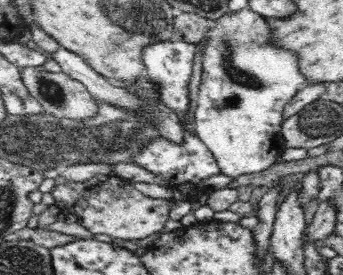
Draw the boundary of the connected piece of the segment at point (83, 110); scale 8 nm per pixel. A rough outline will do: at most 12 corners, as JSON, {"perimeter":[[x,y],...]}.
{"perimeter":[[20,67],[28,94],[57,116],[97,111],[83,83],[64,72]]}

